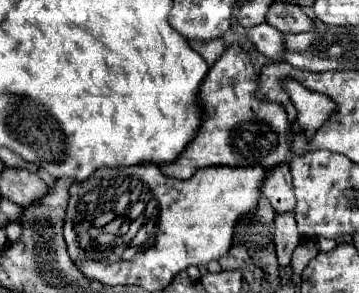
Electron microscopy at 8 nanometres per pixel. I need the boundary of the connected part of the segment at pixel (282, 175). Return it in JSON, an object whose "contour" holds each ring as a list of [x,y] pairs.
{"contour":[[[282,164],[282,166],[276,166],[274,170],[270,170],[270,176],[266,178],[266,182],[262,186],[262,194],[270,200],[272,208],[278,214],[294,210],[296,198],[294,198],[294,186],[292,186],[292,176],[290,176],[288,164]]]}

